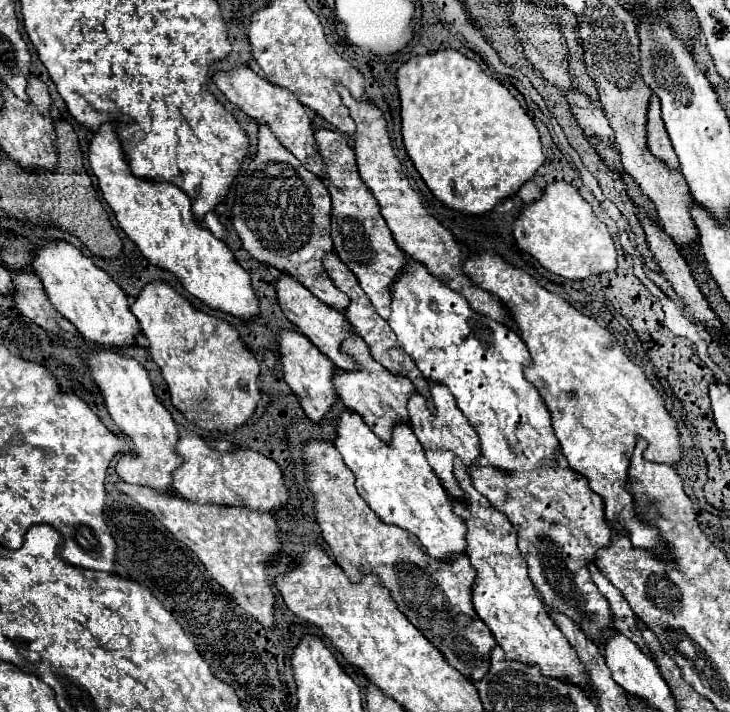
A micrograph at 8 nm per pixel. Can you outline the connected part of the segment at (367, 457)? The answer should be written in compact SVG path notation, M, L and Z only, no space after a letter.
M346 410L336 420L336 434L334 446L356 476L358 494L384 524L394 524L416 534L428 554L436 560L448 562L466 554L466 524L454 514L452 500L426 462L424 450L410 426L396 426L392 442L384 444L358 414Z

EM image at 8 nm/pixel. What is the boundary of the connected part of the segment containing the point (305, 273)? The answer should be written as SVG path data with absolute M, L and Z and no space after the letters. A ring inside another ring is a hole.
M260 126L258 152L236 184L234 228L258 262L274 266L282 274L294 276L318 300L338 312L348 308L350 298L340 292L326 274L322 260L332 252L330 238L330 194L322 180L308 172L272 134L268 126Z

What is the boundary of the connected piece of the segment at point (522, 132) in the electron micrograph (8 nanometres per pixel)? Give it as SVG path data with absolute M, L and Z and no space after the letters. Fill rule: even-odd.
M440 50L440 52L434 52L434 54L428 54L428 56L416 56L416 58L410 58L406 64L400 66L398 74L396 74L396 84L398 84L398 90L400 90L400 102L402 102L402 136L404 136L404 146L406 146L406 152L408 156L412 158L418 174L422 176L422 180L426 182L426 186L430 188L430 192L434 194L436 200L440 200L446 208L450 210L458 210L462 214L468 214L468 216L482 216L482 214L488 214L496 204L500 204L502 200L514 196L520 186L528 180L534 178L536 170L544 164L544 154L542 154L542 144L540 144L540 136L538 136L538 130L534 126L534 122L530 120L530 116L522 110L522 106L518 104L518 100L508 92L508 88L504 84L500 84L498 80L486 76L482 72L482 68L466 58L464 54L456 52L456 50Z

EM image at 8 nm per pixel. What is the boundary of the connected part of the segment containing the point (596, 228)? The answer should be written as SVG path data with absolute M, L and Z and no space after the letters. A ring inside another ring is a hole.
M566 182L546 186L542 198L522 210L520 218L514 222L514 238L518 248L534 256L540 266L568 280L584 280L616 270L616 246L606 224L594 216L592 206L578 190Z

